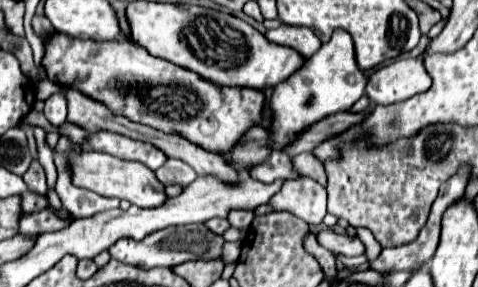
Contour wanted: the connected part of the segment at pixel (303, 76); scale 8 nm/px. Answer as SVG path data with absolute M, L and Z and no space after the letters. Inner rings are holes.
M337 29L331 37L331 41L323 43L323 47L309 59L305 59L303 67L295 71L289 79L285 79L281 85L273 87L273 95L269 99L269 109L271 109L271 143L269 143L269 157L261 161L259 165L253 165L249 169L249 175L261 183L273 183L277 179L289 181L289 179L299 179L301 175L293 167L293 161L287 153L283 153L299 133L303 133L307 127L313 123L325 119L327 115L339 113L339 111L349 111L353 103L365 93L367 77L355 63L355 53L353 53L353 39L349 33L343 29Z

